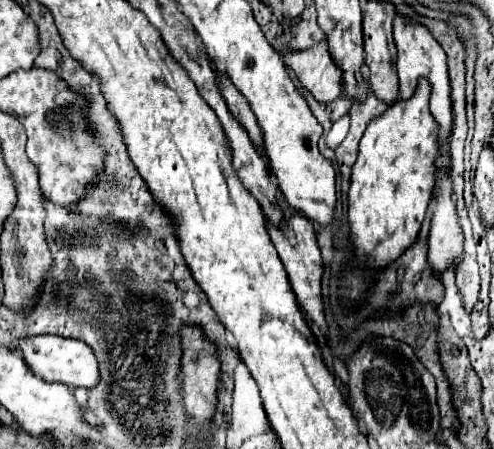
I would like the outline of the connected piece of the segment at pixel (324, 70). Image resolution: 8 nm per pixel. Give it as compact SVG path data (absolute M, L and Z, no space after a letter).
M327 41L313 45L313 49L285 55L285 65L297 73L317 101L333 101L343 91L343 73L333 61Z

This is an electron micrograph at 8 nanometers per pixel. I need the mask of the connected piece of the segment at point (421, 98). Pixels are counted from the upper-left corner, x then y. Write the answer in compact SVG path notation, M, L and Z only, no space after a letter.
M421 81L409 101L397 99L381 117L375 117L361 139L349 189L349 227L359 257L357 267L365 267L367 257L373 257L375 267L389 265L389 261L397 259L417 239L433 195L433 161L437 161L437 121L429 113L429 85Z

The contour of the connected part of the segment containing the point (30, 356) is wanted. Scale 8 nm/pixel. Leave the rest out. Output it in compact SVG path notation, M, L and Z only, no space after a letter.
M35 335L35 337L19 339L19 349L31 371L45 381L65 383L69 387L93 387L97 385L97 381L101 381L97 357L93 349L83 341L65 339L57 335Z

